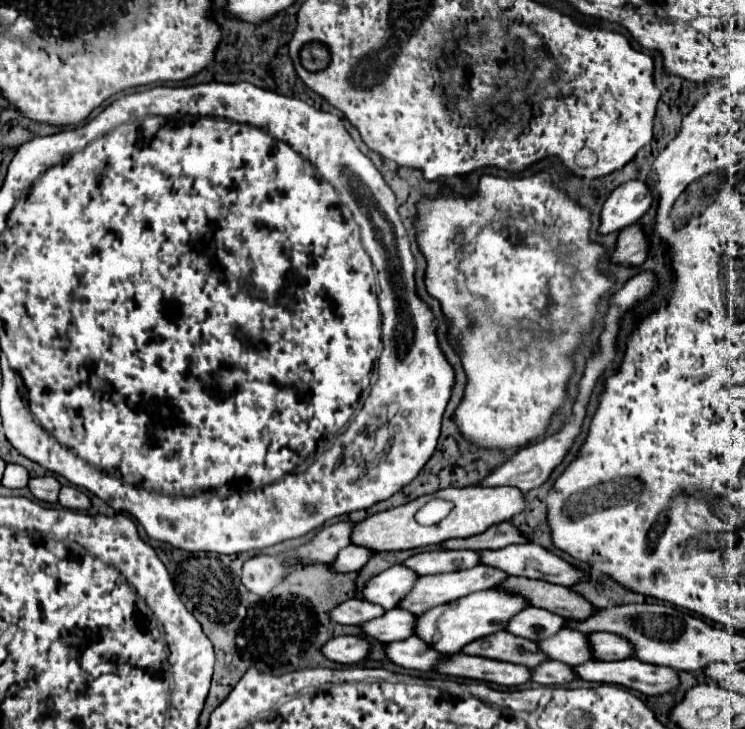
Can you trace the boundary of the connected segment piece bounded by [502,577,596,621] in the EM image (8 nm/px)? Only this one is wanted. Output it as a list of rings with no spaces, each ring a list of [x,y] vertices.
[[[508,577],[502,583],[504,589],[522,593],[524,597],[530,599],[530,605],[548,609],[552,613],[562,615],[564,619],[568,617],[570,621],[582,621],[588,619],[596,607],[584,599],[580,593],[576,593],[570,587],[562,585],[552,585],[546,581],[536,581],[536,579],[526,579],[526,577]]]

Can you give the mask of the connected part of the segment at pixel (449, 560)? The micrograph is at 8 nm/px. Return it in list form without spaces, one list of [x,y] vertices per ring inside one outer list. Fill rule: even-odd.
[[[434,549],[412,555],[404,561],[406,567],[416,571],[418,575],[434,575],[434,573],[450,573],[460,569],[470,569],[480,563],[480,551],[452,551],[452,549]]]

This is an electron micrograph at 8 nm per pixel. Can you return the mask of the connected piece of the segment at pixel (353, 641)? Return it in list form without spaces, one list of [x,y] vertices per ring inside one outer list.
[[[360,635],[334,637],[324,645],[324,655],[342,665],[354,665],[370,655],[370,641]]]

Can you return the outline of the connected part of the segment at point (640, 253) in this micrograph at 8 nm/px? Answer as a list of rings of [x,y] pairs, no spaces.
[[[634,223],[626,229],[620,231],[618,235],[618,247],[612,255],[612,259],[616,263],[622,263],[622,265],[642,265],[648,257],[648,247],[650,247],[650,241],[648,241],[648,235],[644,233],[644,229]]]

